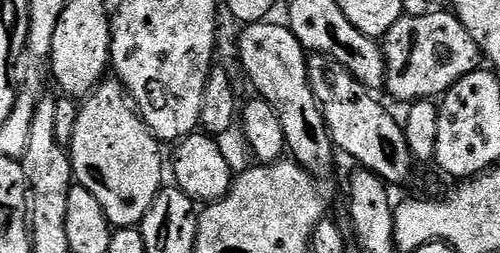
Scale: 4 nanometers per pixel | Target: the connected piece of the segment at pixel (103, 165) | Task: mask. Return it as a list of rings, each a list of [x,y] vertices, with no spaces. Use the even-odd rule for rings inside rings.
[[[103,80],[90,97],[81,103],[68,153],[74,169],[75,183],[88,188],[88,192],[92,192],[96,200],[100,200],[100,208],[104,208],[111,227],[134,228],[142,223],[159,190],[163,189],[161,149],[163,147],[154,133],[146,127],[145,120],[132,105],[122,83],[117,80]]]

